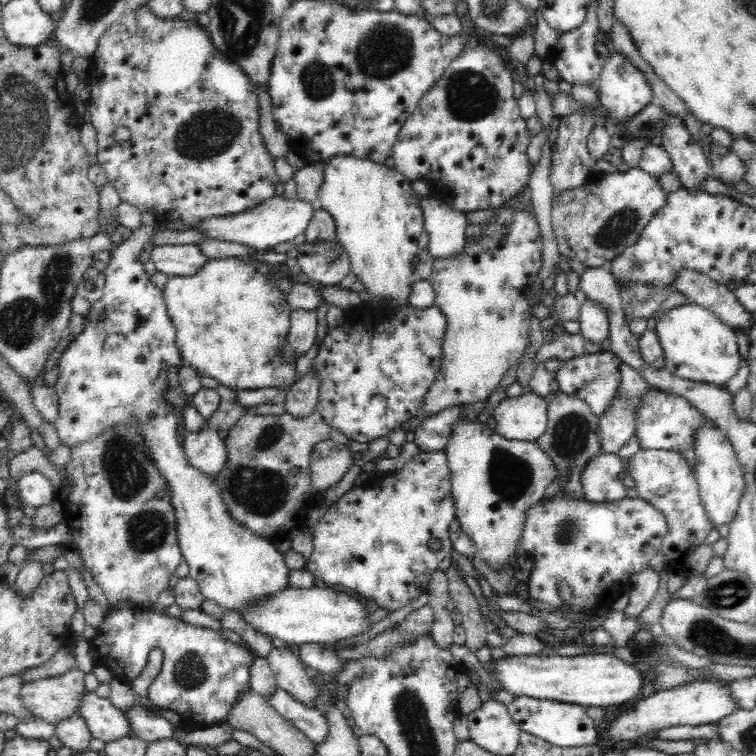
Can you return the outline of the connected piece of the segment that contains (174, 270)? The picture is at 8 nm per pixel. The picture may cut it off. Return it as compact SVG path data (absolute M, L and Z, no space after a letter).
M164 244L153 247L148 259L155 265L156 271L169 277L192 276L208 260L195 244Z

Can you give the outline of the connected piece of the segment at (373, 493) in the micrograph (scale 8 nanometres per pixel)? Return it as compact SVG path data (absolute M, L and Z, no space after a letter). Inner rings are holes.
M443 451L421 452L400 470L385 474L377 488L353 487L330 506L313 527L312 557L305 569L314 578L320 578L325 586L344 586L348 593L360 600L370 600L378 609L386 609L388 613L404 608L427 592L430 576L439 569L440 562L450 558L453 552L449 532L457 516L451 474L448 457ZM432 538L442 543L439 550L431 550L428 546Z

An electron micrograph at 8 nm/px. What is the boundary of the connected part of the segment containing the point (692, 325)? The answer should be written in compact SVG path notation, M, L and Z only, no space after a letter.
M696 303L668 308L657 318L654 330L664 353L665 369L675 377L725 386L736 374L741 354L735 329L707 308Z

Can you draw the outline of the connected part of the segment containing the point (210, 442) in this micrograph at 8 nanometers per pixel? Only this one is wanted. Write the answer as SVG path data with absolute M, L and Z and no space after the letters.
M209 426L204 432L187 433L182 440L184 453L192 467L206 475L217 476L228 466L228 451L219 434Z

